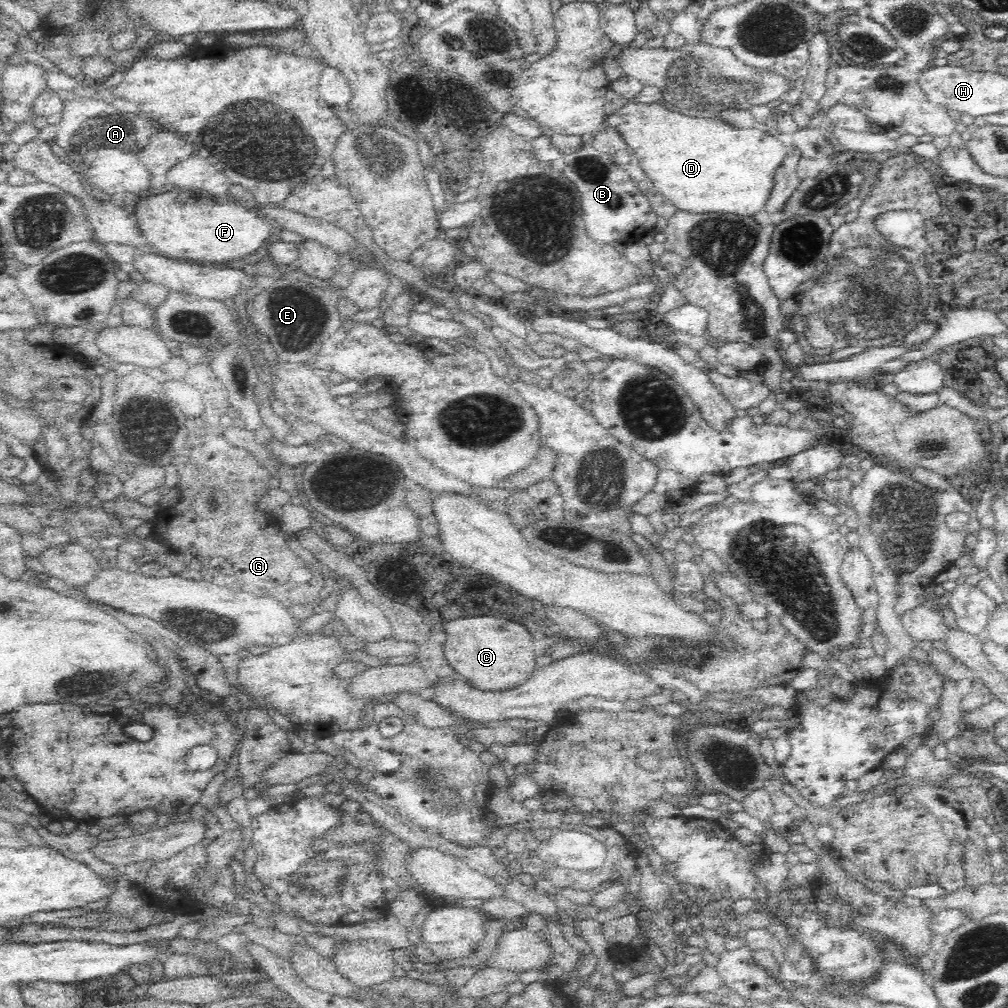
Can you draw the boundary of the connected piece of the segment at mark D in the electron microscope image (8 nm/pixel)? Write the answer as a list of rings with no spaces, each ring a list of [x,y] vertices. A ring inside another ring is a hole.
[[[642,102],[627,103],[605,119],[601,126],[611,126],[624,135],[628,146],[640,160],[647,180],[654,184],[656,192],[672,196],[672,204],[676,210],[692,212],[692,214],[738,214],[738,216],[754,216],[768,202],[774,188],[774,172],[782,166],[784,158],[789,155],[786,144],[774,136],[760,134],[754,128],[730,128],[722,120],[712,118],[692,118],[704,114],[688,114],[674,112],[670,105],[646,104]]]

